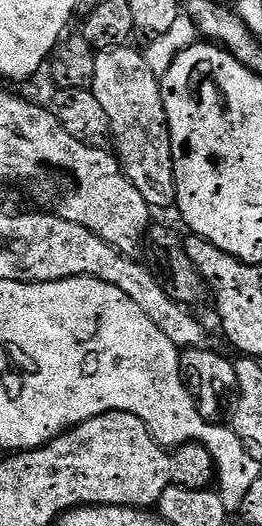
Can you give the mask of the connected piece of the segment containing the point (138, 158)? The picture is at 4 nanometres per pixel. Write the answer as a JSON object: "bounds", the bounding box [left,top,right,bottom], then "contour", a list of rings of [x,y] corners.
{"bounds":[91,45,175,196],"contour":[[[133,45],[98,50],[91,90],[95,97],[99,97],[99,105],[103,105],[107,112],[111,140],[114,143],[112,146],[126,174],[150,196],[161,195],[164,191],[172,192],[175,187],[173,146],[161,92],[161,79],[153,65]]]}

